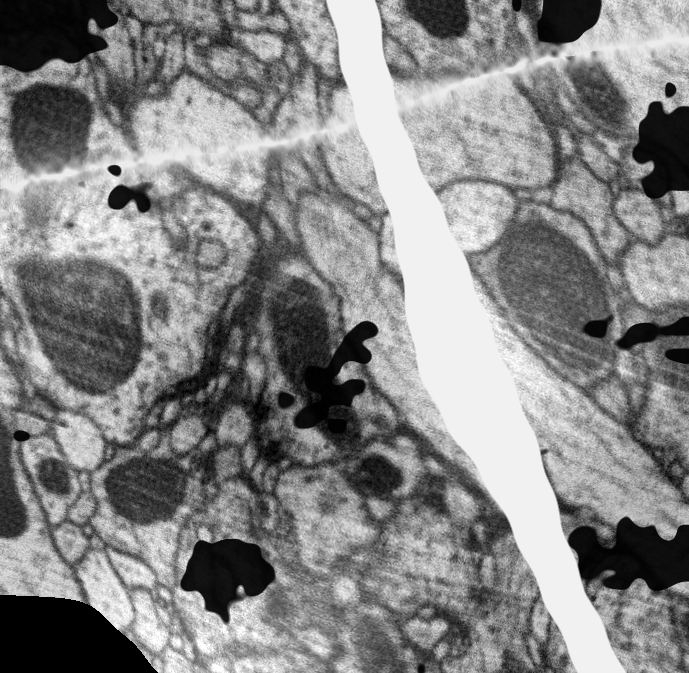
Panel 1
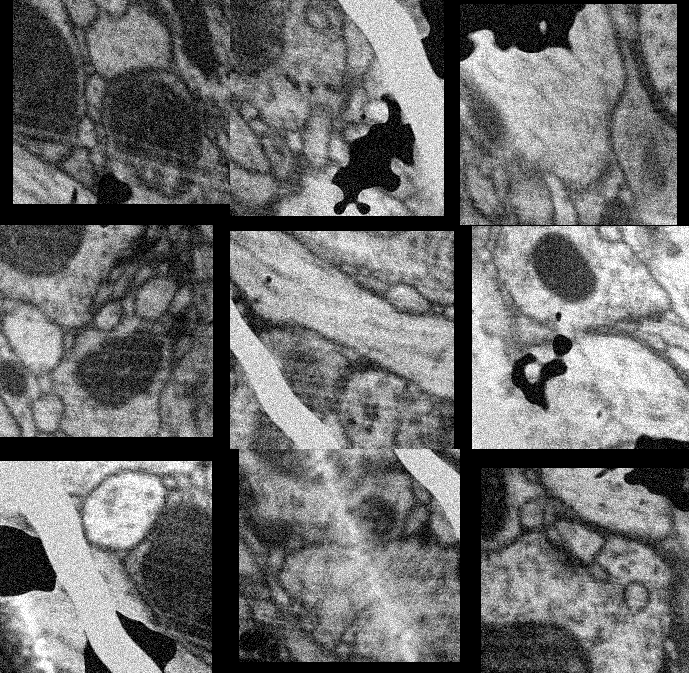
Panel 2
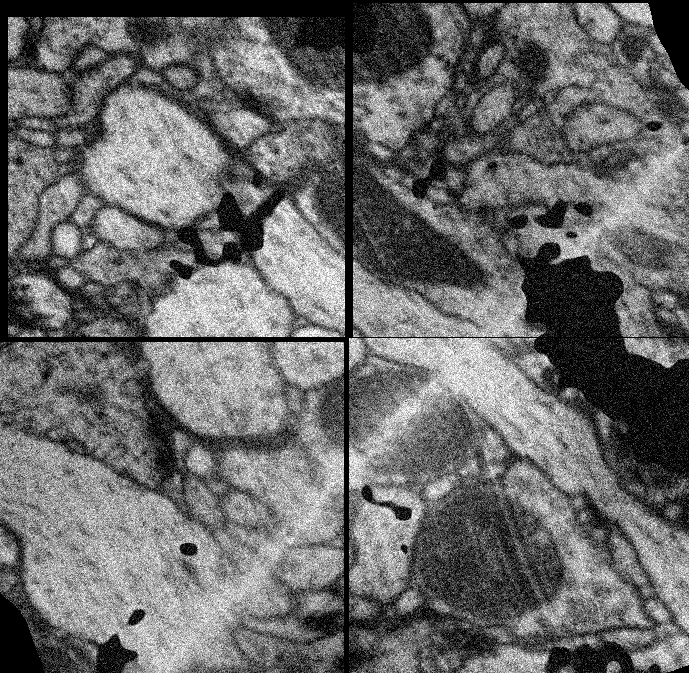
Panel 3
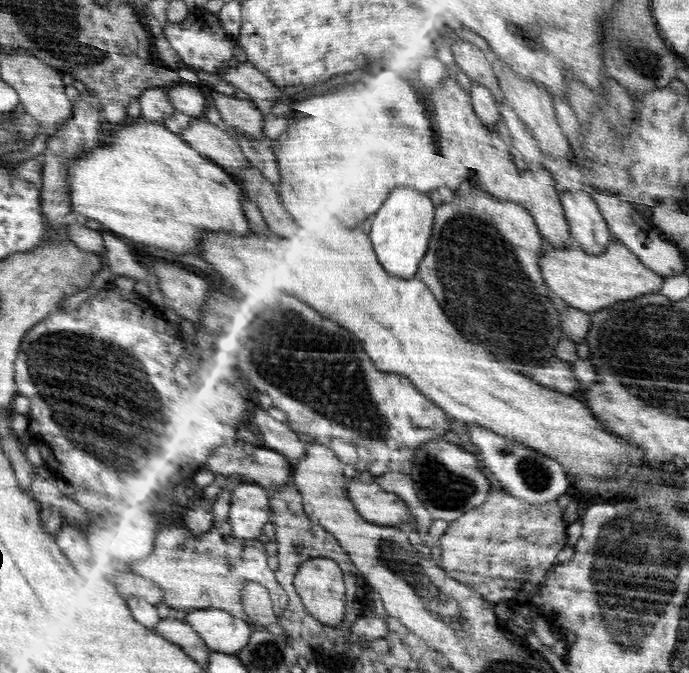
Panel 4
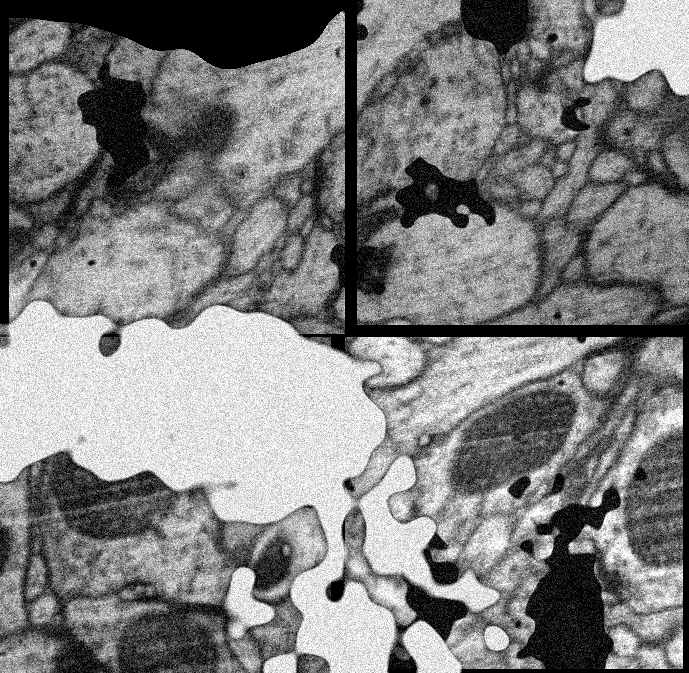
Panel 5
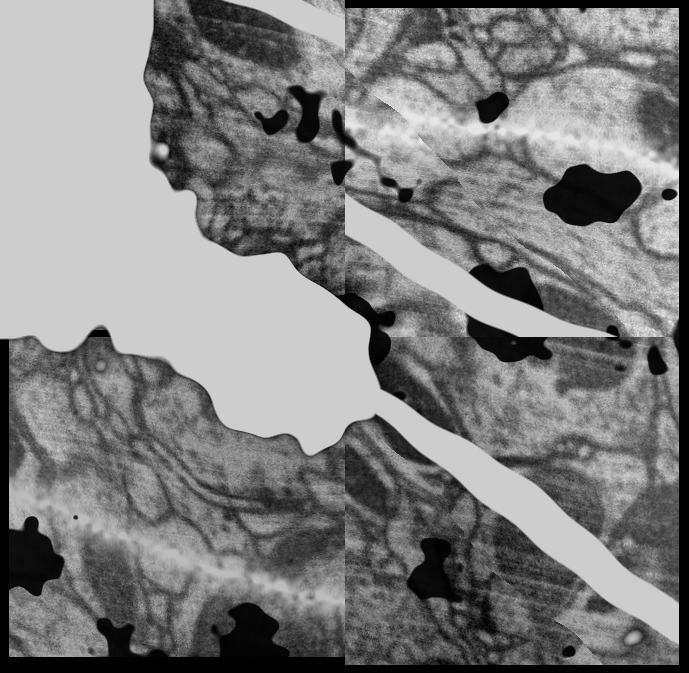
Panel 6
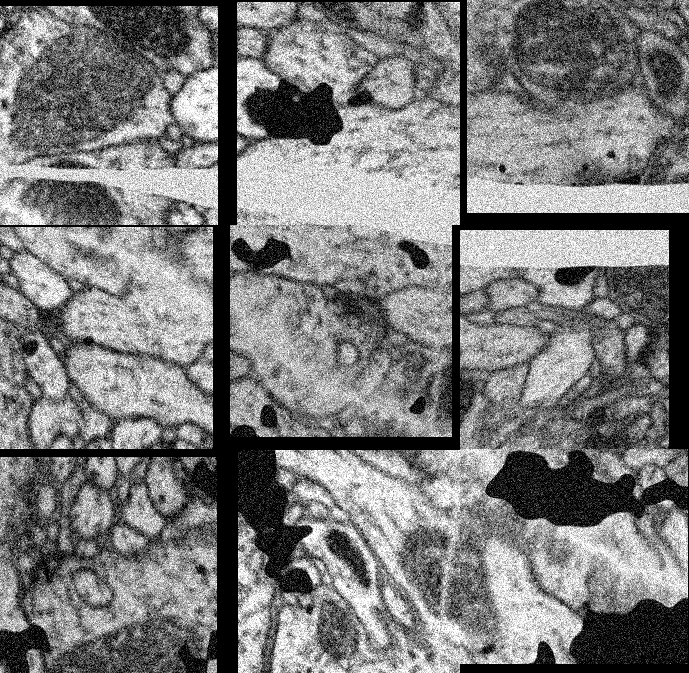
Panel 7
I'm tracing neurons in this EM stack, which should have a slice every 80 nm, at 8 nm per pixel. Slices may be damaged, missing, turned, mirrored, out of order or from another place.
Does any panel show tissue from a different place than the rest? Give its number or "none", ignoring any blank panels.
7

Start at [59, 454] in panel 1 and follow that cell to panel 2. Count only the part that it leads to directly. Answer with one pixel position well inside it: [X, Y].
[20, 389]

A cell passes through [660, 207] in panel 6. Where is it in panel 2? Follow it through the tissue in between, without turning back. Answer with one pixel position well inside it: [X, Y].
[122, 509]

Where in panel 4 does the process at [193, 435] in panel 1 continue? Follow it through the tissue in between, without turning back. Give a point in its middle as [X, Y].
[251, 510]

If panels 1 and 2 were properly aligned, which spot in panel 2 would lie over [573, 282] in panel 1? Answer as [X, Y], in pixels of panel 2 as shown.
[51, 65]

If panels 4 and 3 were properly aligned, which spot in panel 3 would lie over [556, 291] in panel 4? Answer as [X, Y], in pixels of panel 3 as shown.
[398, 483]

